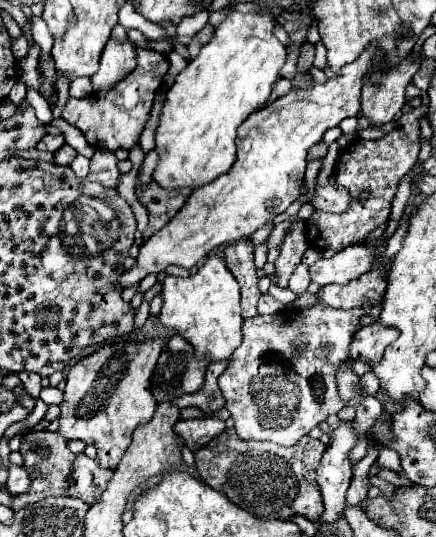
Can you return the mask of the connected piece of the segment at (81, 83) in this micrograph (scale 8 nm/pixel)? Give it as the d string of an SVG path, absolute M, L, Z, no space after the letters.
M80 77L71 84L71 98L85 98L91 94L91 80L87 77Z

